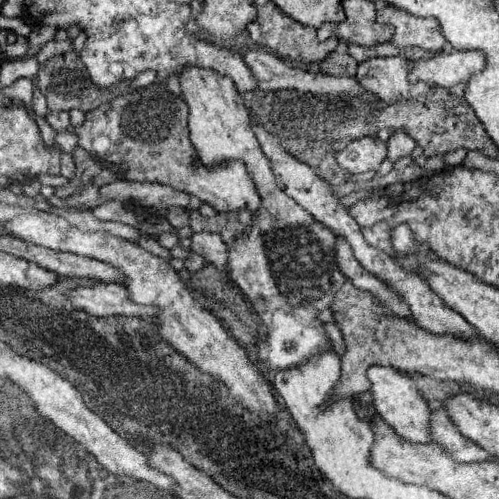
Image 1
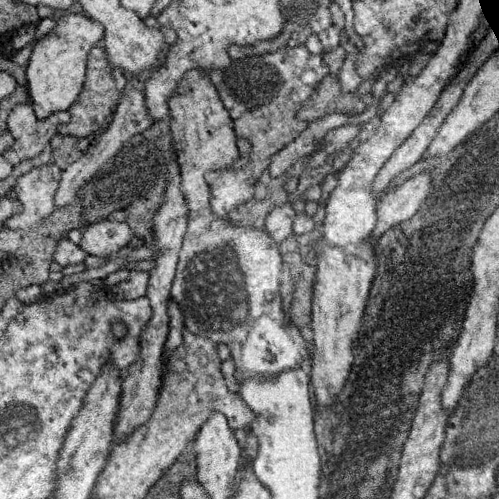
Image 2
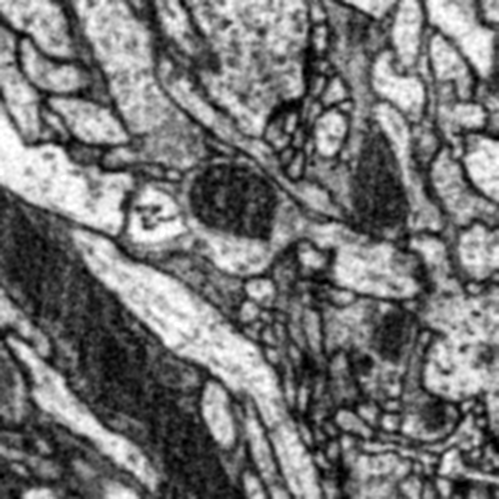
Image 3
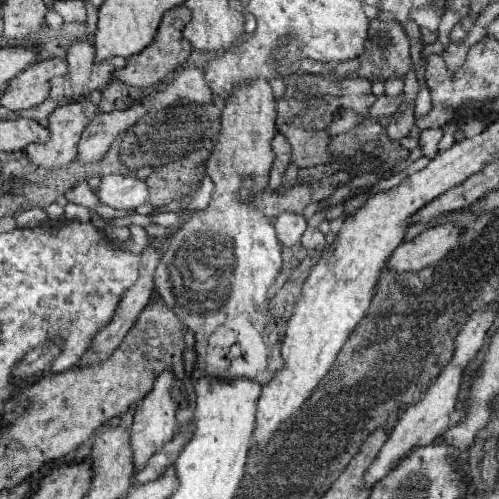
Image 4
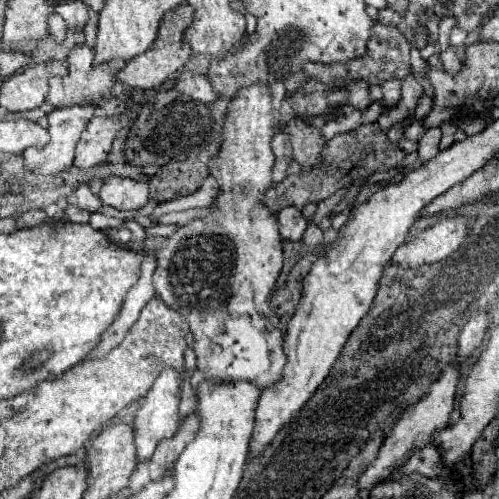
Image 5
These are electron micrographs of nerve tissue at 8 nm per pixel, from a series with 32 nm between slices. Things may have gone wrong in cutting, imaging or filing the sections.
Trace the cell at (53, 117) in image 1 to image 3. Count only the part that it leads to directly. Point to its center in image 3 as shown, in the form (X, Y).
(389, 423)

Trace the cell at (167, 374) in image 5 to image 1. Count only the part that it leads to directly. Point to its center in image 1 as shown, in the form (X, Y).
(396, 398)

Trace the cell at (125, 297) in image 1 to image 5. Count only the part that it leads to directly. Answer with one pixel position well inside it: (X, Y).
(442, 241)

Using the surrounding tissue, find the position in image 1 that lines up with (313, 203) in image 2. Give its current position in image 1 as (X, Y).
(170, 248)

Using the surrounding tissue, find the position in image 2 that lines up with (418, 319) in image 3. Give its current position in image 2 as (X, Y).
(226, 69)

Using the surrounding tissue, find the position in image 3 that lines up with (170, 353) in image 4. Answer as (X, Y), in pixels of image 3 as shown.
(161, 153)

